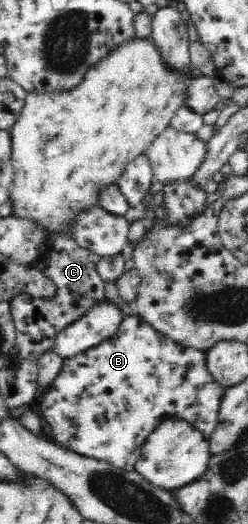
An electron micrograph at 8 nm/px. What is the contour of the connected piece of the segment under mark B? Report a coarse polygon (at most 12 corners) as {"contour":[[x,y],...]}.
{"contour":[[135,314],[39,398],[53,441],[133,471],[163,420],[208,438],[205,352]]}

